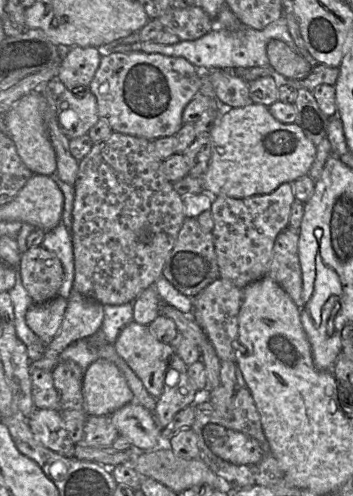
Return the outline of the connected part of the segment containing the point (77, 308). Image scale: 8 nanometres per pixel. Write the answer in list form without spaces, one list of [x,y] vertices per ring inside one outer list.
[[[72,288],[61,328],[46,345],[43,357],[31,361],[31,370],[39,368],[52,371],[61,352],[77,340],[93,337],[100,331],[103,320],[103,305],[84,297]]]

